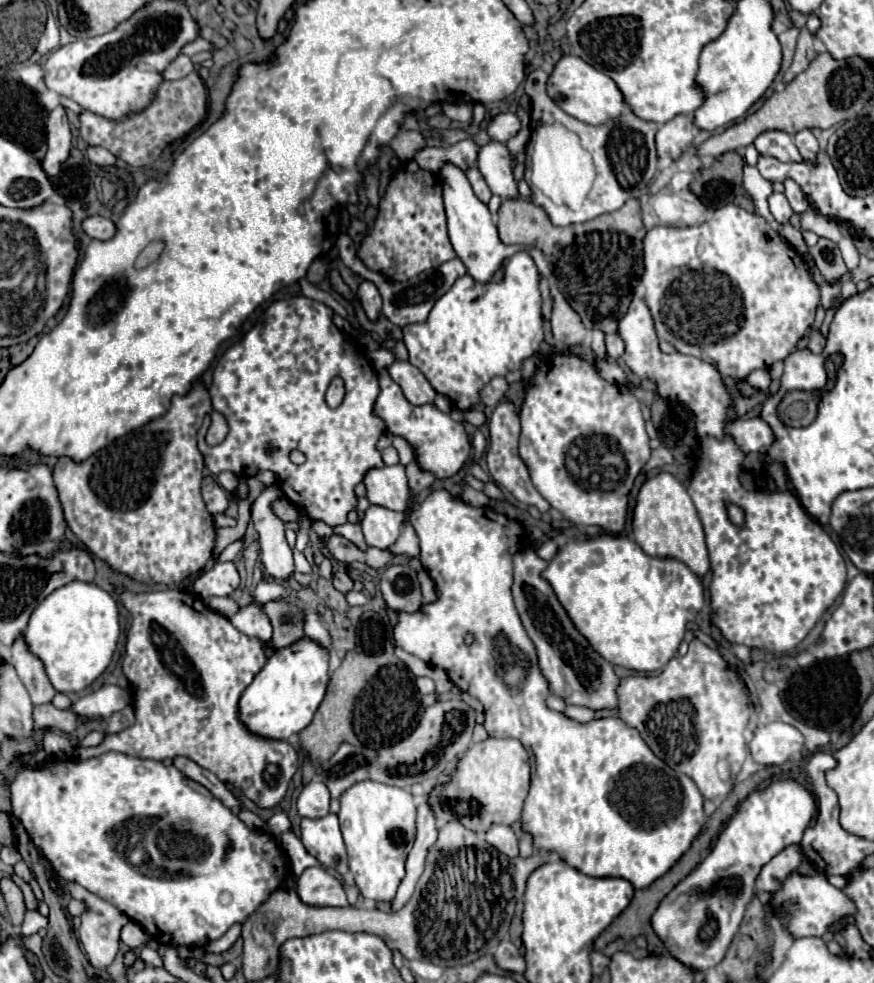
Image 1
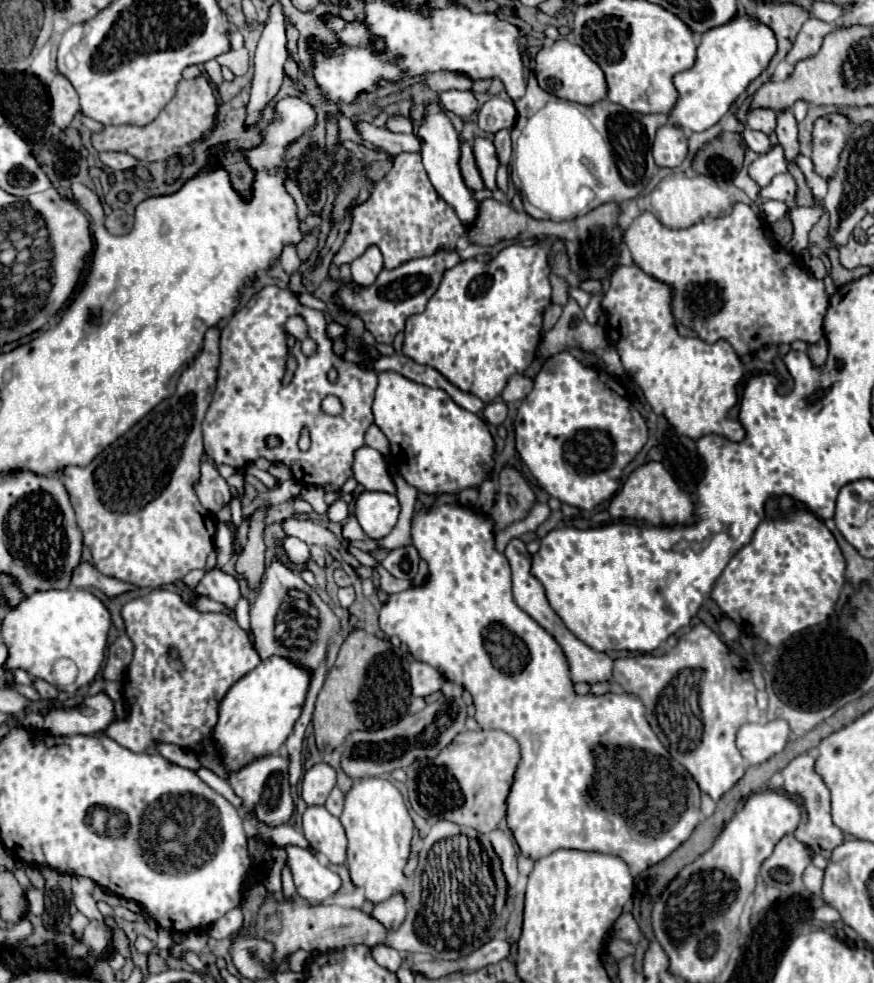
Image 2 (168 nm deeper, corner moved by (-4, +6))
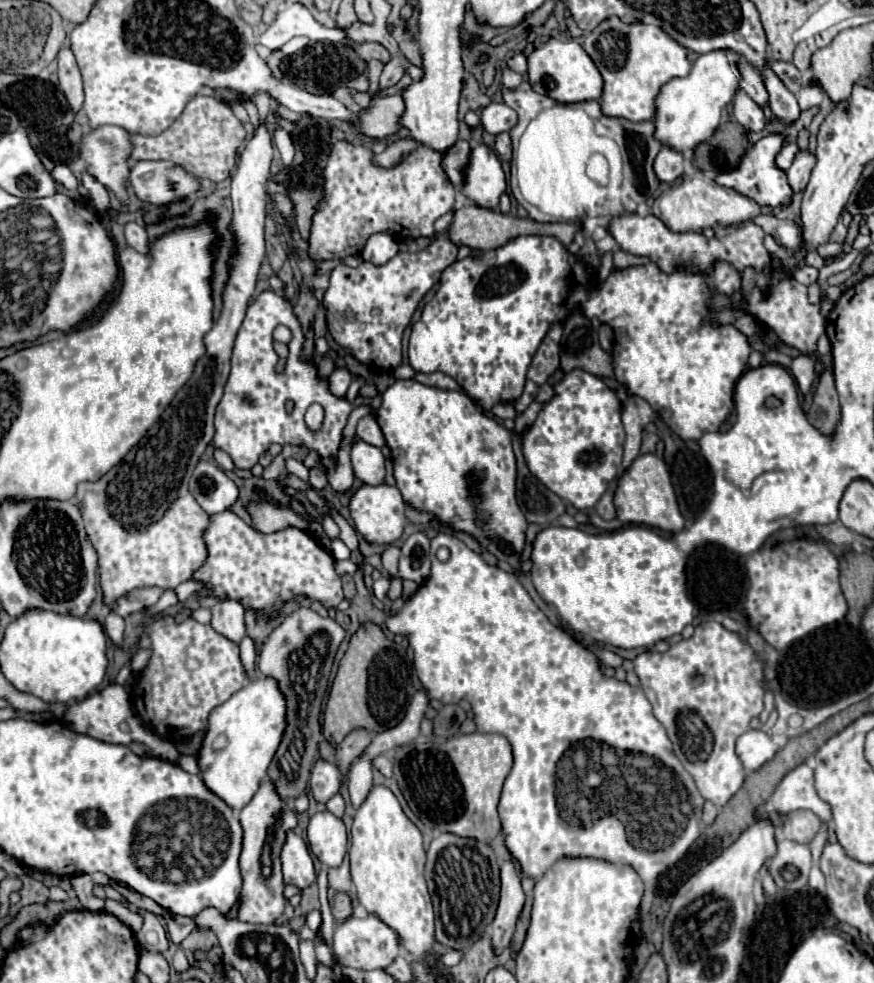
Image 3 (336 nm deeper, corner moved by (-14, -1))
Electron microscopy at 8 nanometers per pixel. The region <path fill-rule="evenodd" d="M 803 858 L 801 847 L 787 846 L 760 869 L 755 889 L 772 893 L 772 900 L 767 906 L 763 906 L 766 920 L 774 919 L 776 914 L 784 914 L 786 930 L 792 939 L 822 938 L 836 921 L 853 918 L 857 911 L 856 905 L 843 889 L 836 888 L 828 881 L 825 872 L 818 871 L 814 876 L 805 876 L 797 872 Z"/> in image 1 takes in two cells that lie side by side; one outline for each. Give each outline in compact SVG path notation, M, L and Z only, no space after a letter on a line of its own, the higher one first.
M790 845L776 854L768 864L764 865L755 881L756 891L774 893L780 889L784 881L793 871L797 871L804 855L801 847Z
M793 871L781 882L780 889L772 893L772 900L763 906L766 920L774 919L776 914L784 914L786 930L792 939L822 938L830 931L830 926L843 918L855 916L856 905L843 889L833 886L825 872L818 871L814 876L805 876Z

